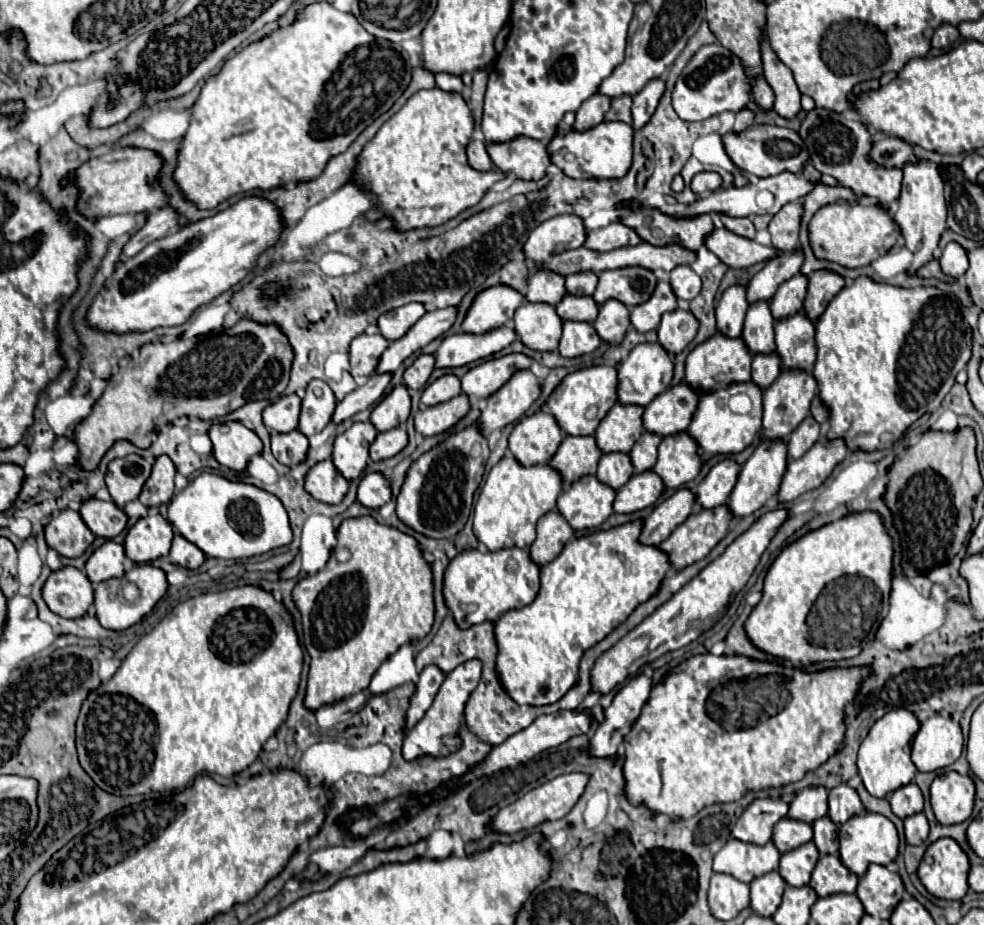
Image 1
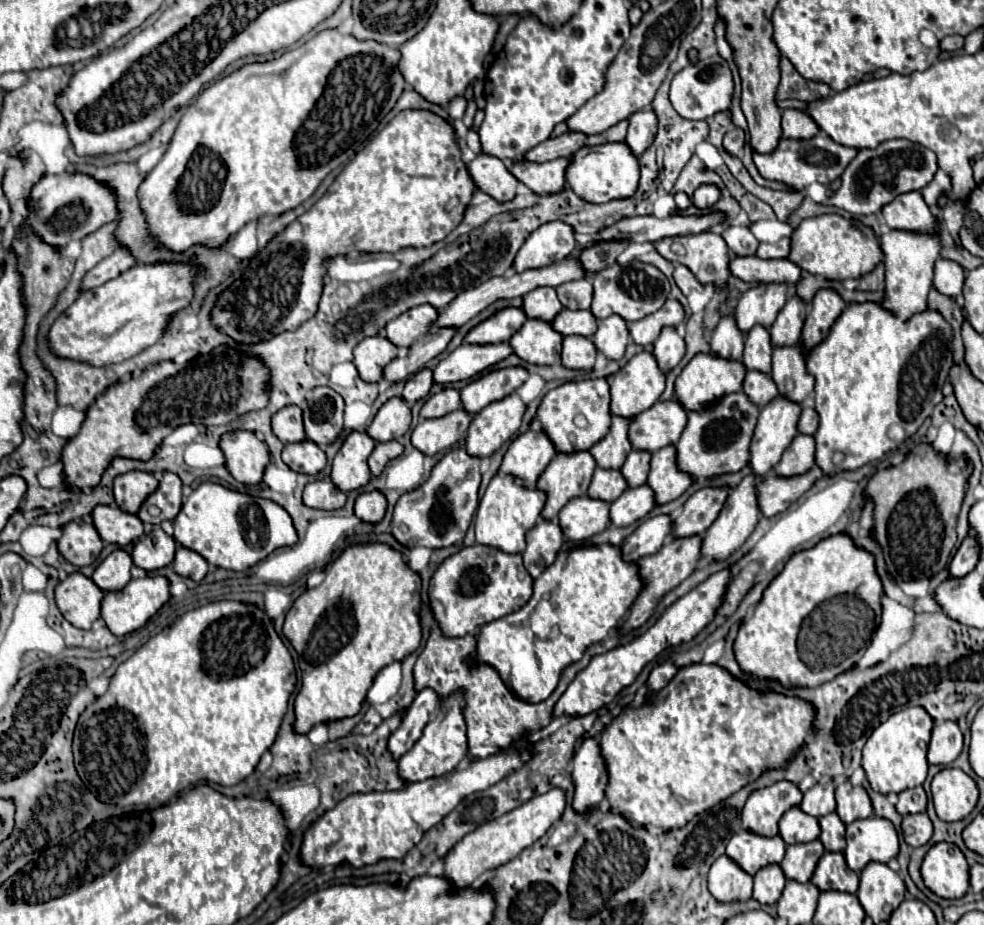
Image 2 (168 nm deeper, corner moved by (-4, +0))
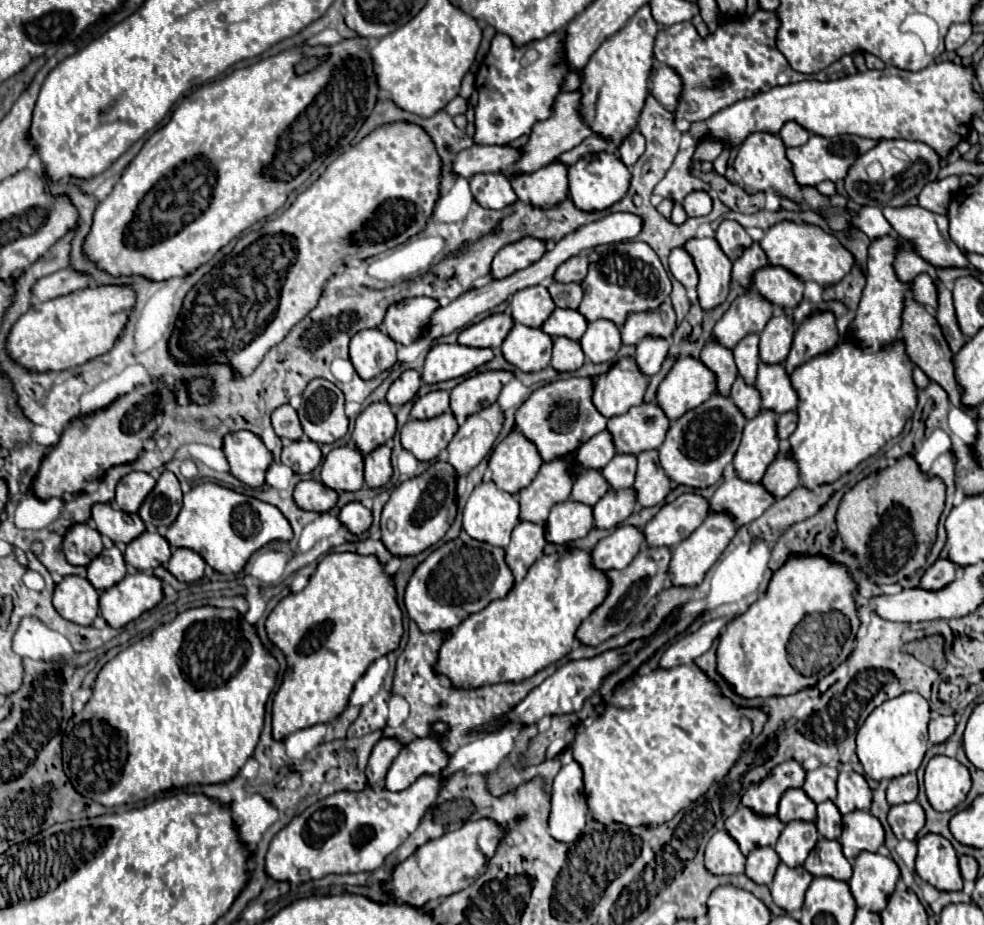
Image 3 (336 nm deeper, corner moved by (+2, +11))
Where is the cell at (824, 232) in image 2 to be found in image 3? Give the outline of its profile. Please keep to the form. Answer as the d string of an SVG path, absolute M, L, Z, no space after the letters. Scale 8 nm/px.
M782 220L766 230L764 238L760 240L760 246L764 248L770 264L784 266L792 274L796 274L800 280L804 280L804 282L814 280L822 286L840 282L854 266L854 256L842 246L842 242L834 234L824 232L816 224Z

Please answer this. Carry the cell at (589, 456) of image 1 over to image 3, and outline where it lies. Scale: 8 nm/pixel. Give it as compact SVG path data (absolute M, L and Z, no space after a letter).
M566 456L560 460L544 462L530 482L528 488L518 492L520 500L520 520L544 524L554 504L570 498L574 476L574 458Z

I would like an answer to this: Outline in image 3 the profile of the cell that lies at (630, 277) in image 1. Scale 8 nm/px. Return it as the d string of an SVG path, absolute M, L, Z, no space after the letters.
M618 242L600 252L590 264L586 278L582 280L584 300L578 308L588 322L608 318L618 326L624 324L630 312L644 312L658 308L670 294L672 286L668 274L658 256L644 242Z

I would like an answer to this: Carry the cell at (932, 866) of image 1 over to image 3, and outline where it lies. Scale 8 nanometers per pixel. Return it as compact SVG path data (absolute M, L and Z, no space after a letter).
M926 834L918 840L916 874L938 890L962 890L958 856L940 834Z

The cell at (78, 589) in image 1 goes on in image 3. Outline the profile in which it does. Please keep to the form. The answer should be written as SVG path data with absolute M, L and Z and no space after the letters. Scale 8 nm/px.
M64 576L54 588L56 612L76 624L90 626L98 616L98 590L80 576Z

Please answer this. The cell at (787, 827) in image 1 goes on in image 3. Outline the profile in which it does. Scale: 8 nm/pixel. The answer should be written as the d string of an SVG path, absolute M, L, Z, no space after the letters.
M790 788L780 798L778 818L784 824L788 824L792 820L812 822L812 820L816 820L816 804L812 800L808 800L808 796L804 796L802 788Z

